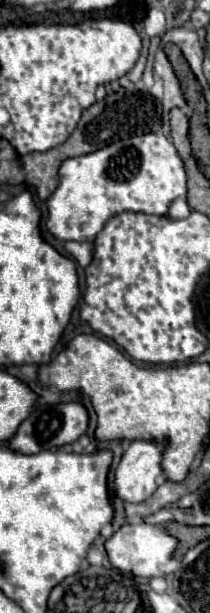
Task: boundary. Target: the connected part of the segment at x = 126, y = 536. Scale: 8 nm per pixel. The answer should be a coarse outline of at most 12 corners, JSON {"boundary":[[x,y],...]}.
{"boundary":[[157,523],[123,525],[107,543],[115,569],[163,577],[179,541]]}

